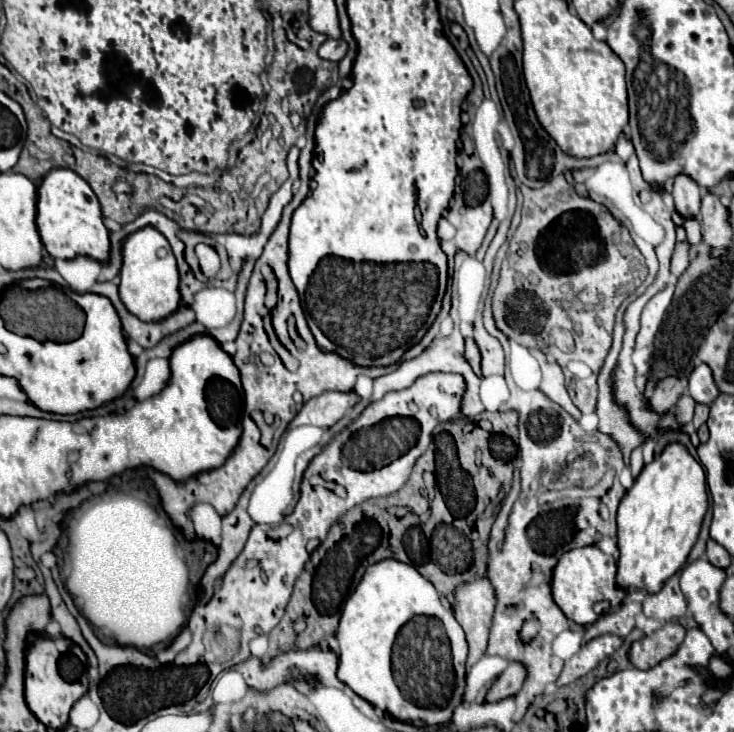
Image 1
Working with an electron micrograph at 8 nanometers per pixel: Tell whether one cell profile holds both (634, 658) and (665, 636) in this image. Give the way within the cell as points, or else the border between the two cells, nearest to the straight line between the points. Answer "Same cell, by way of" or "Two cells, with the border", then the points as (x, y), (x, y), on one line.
Same cell, by way of (636, 660)

